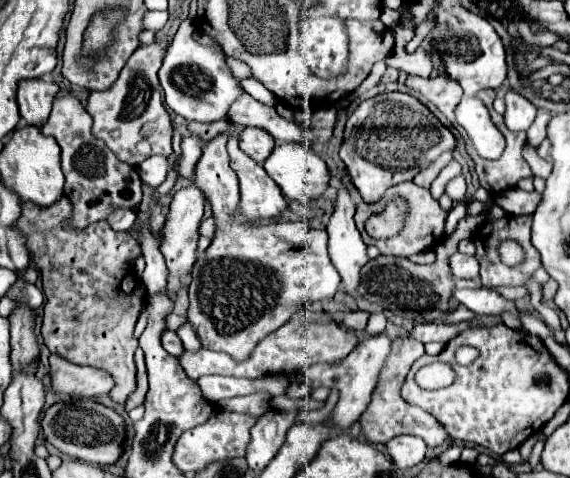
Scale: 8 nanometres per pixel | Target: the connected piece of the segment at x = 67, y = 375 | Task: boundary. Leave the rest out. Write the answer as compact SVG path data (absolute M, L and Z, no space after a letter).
M57 354L49 356L51 364L51 382L57 394L75 396L75 398L93 398L107 394L113 388L113 378L103 368L79 366Z

